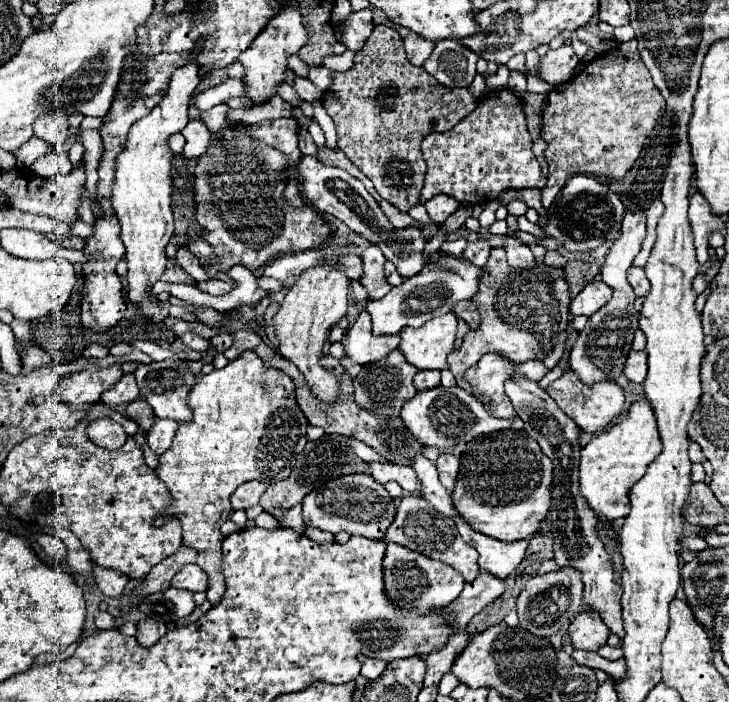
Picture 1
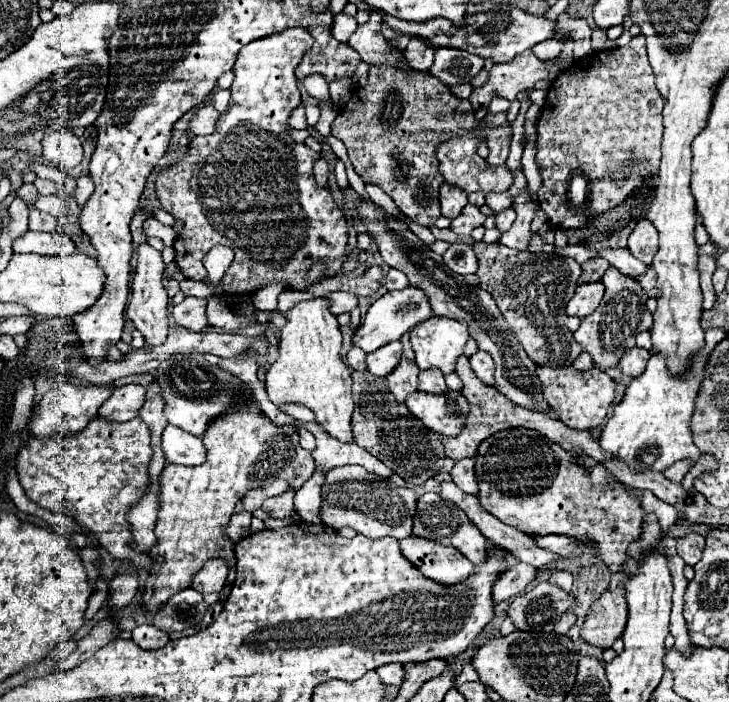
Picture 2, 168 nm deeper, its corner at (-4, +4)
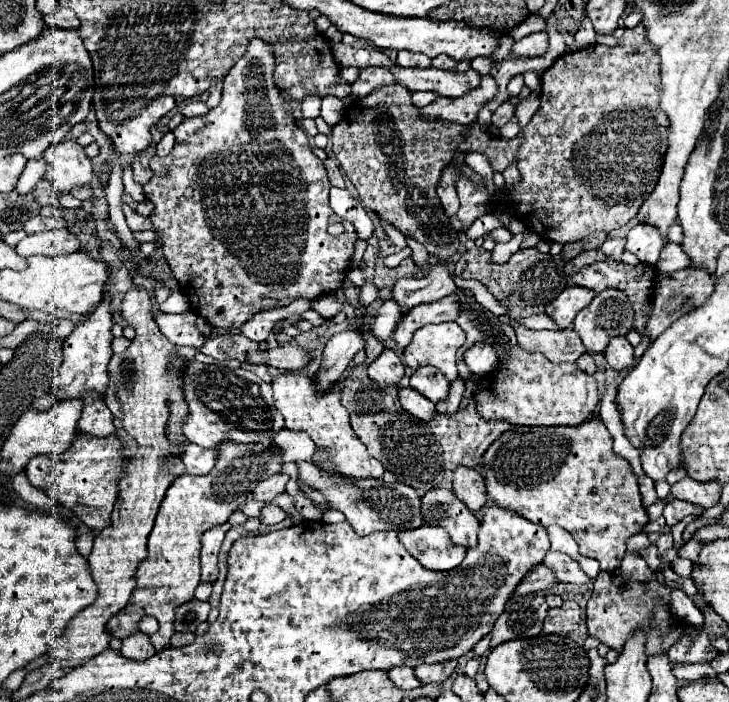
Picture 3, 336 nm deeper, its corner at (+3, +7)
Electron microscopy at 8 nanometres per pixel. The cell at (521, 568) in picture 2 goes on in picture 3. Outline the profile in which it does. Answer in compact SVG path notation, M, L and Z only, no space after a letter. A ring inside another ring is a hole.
M538 565L534 571L530 571L524 581L518 585L516 593L518 595L530 595L530 593L546 593L550 587L558 585L560 581L556 579L556 573L548 569L546 565Z

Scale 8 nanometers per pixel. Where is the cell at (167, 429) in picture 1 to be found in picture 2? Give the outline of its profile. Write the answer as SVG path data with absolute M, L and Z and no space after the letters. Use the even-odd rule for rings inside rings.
M167 424L161 436L161 448L165 450L167 462L183 464L183 466L197 466L205 462L205 448L201 440L173 424Z

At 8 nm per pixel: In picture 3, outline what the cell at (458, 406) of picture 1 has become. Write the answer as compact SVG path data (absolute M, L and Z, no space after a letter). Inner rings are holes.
M402 387L398 393L400 405L404 411L408 411L410 415L422 419L422 421L430 421L436 415L436 405L432 401L428 401L424 395L420 395L418 391L414 391L412 387Z

